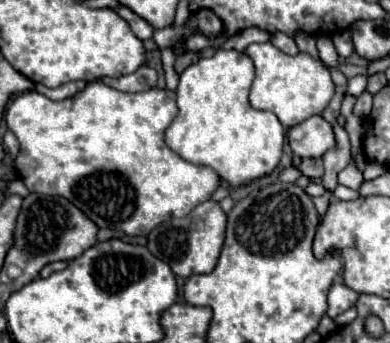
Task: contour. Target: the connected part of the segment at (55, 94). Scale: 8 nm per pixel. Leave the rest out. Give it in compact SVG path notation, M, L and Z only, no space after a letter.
M83 80L65 82L65 84L61 84L61 86L57 86L57 88L47 88L47 86L43 86L43 84L35 84L35 90L41 92L41 94L45 94L45 96L51 98L51 100L65 100L65 98L75 96L77 92L81 92L81 88L85 88L85 84L87 84L87 82L83 82Z

